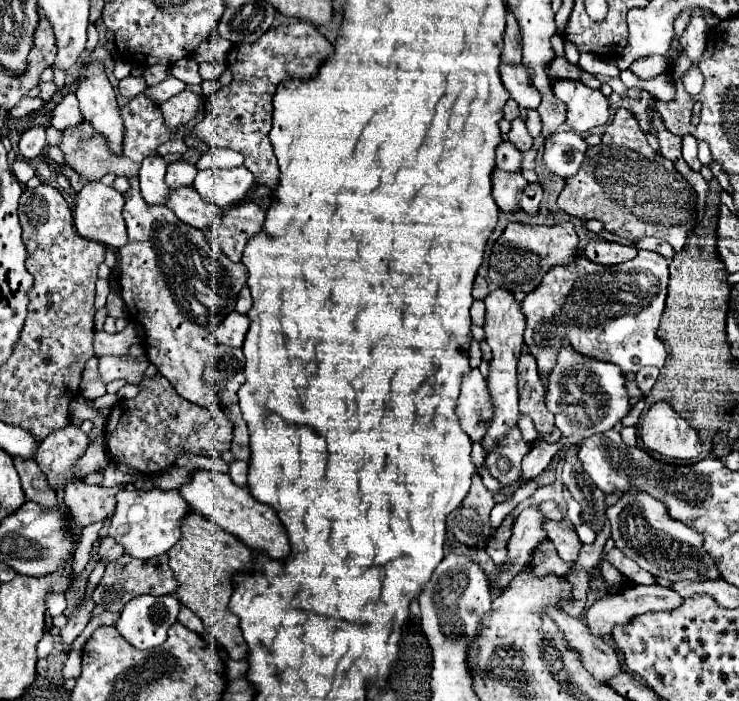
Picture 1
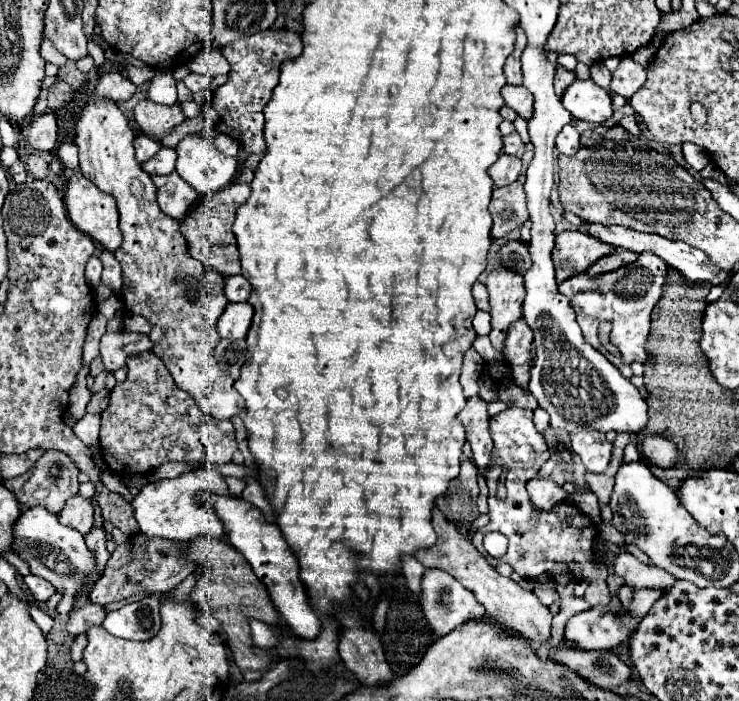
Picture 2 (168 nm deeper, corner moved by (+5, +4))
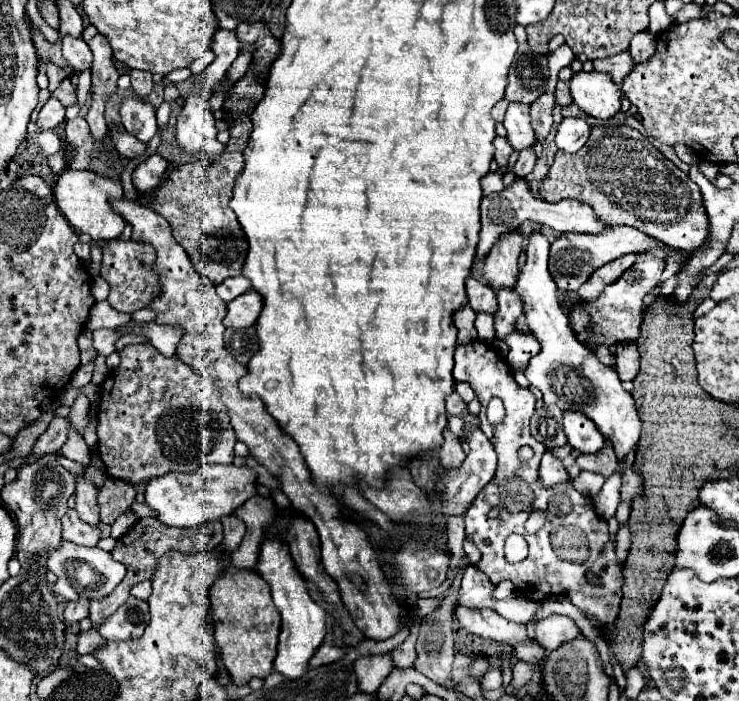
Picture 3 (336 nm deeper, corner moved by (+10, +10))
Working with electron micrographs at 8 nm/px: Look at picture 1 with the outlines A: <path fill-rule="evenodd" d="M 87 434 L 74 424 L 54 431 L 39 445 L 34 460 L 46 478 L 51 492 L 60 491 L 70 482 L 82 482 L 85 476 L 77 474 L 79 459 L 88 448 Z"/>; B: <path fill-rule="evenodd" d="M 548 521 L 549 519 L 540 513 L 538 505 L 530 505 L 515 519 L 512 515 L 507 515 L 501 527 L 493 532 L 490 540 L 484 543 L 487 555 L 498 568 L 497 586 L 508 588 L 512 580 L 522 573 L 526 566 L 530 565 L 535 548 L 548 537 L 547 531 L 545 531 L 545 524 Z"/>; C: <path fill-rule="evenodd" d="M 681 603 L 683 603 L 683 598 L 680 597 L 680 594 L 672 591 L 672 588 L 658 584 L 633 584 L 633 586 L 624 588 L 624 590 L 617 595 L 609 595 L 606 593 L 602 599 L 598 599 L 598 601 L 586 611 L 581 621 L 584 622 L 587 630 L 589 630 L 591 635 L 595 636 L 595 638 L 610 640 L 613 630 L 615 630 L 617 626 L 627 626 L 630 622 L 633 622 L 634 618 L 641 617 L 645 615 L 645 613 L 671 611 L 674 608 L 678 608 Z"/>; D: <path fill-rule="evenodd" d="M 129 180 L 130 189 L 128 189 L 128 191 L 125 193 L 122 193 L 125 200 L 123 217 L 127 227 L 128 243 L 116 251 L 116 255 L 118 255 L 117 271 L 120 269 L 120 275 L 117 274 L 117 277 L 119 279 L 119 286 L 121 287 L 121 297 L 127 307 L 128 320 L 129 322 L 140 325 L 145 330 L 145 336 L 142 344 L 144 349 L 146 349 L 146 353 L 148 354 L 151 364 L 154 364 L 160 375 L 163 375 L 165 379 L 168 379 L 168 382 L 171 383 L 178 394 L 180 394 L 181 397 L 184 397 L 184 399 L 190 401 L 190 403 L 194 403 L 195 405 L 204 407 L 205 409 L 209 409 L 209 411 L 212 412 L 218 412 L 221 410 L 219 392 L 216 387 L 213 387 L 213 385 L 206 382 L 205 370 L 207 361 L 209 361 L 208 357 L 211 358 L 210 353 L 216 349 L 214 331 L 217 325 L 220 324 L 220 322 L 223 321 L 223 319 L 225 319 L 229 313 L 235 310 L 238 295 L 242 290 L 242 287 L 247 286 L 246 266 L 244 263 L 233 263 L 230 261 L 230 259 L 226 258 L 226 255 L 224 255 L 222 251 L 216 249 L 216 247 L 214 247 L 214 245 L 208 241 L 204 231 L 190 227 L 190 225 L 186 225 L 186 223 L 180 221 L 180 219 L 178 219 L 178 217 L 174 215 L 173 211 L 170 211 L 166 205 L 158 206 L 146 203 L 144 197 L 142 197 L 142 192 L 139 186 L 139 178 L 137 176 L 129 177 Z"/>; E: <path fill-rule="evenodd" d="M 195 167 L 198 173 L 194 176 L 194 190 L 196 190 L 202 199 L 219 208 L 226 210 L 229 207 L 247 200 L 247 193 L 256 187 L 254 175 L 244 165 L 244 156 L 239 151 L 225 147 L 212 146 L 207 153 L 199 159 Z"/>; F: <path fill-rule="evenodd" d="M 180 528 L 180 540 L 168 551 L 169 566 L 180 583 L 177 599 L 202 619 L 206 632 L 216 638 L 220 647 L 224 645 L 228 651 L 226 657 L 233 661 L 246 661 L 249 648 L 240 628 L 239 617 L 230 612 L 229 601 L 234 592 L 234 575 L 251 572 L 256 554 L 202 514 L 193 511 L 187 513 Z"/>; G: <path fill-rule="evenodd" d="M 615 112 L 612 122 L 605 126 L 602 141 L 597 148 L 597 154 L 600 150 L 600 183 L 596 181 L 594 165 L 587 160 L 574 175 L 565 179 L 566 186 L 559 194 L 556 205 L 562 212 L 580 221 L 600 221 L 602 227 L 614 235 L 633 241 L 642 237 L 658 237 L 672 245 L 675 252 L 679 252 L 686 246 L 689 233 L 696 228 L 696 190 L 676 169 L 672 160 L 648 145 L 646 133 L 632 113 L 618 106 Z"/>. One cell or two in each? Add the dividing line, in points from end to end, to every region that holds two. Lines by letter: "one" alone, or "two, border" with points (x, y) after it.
A: one
B: two, border (515, 519), (506, 543), (508, 560), (498, 568)
C: one
D: one
E: two, border (243, 164), (226, 168), (208, 167), (198, 170)
F: one
G: one

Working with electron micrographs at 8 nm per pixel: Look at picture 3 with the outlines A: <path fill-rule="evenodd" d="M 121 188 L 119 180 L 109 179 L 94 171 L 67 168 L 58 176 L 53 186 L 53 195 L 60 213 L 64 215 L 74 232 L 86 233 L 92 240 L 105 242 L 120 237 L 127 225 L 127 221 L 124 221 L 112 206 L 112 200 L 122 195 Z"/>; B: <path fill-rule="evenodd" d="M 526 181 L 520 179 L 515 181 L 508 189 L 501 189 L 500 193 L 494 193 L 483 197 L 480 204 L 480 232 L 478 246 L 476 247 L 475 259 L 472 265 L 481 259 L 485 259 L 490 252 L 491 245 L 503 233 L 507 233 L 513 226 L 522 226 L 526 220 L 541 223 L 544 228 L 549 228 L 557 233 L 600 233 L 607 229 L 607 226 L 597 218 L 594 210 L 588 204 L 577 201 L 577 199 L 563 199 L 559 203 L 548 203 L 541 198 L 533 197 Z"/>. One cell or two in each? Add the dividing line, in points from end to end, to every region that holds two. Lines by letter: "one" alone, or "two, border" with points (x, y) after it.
A: one
B: one

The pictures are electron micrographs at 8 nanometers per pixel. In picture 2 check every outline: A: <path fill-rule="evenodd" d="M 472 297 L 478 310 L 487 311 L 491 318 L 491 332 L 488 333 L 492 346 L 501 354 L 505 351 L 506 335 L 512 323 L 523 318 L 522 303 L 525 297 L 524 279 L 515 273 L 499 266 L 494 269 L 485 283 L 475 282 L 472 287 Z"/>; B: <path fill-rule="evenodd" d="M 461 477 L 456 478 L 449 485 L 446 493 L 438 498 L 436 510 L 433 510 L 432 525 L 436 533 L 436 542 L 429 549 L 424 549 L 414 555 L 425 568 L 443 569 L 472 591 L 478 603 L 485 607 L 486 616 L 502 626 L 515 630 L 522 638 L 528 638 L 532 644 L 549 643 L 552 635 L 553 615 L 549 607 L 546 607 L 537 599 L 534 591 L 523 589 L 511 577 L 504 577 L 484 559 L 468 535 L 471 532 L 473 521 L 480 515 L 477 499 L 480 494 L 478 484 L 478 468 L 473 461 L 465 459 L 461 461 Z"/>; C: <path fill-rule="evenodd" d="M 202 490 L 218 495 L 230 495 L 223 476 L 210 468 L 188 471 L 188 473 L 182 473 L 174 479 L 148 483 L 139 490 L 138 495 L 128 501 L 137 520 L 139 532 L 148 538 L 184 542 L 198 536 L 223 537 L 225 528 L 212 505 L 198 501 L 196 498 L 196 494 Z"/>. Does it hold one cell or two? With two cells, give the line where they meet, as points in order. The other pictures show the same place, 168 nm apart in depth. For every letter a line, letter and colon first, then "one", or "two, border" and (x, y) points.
A: two, border (484, 283), (489, 300), (488, 312)
B: two, border (436, 508), (461, 532), (467, 535)
C: one

